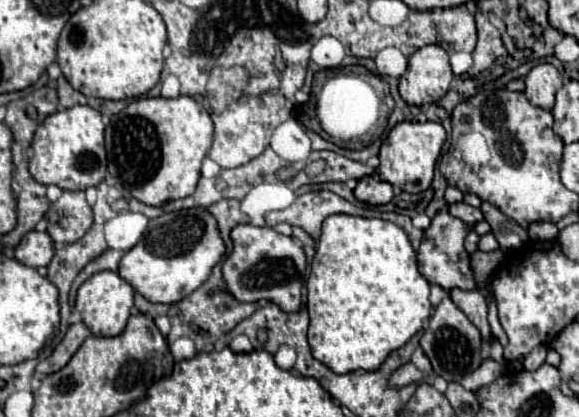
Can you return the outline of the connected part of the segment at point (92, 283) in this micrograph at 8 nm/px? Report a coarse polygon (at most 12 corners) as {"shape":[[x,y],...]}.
{"shape":[[114,271],[82,283],[76,309],[98,337],[120,335],[134,289]]}

